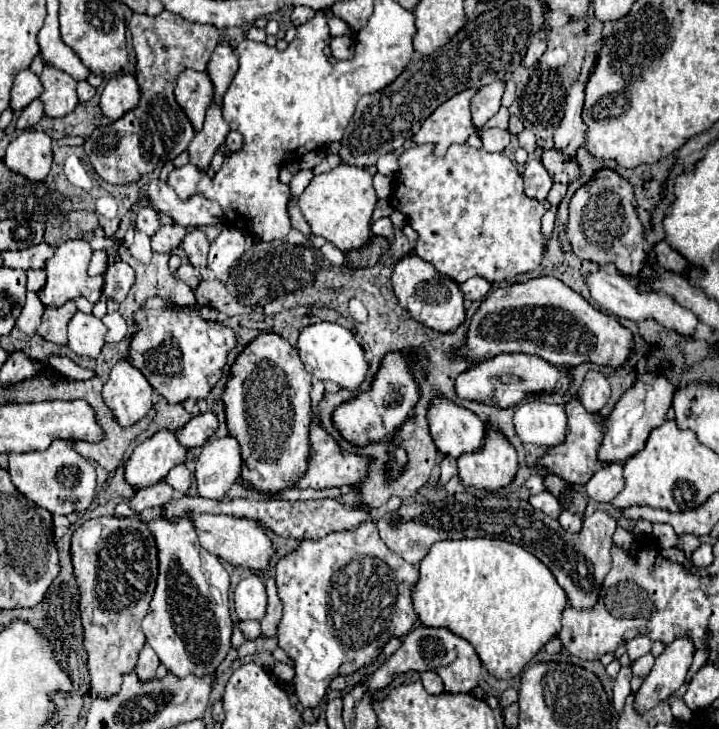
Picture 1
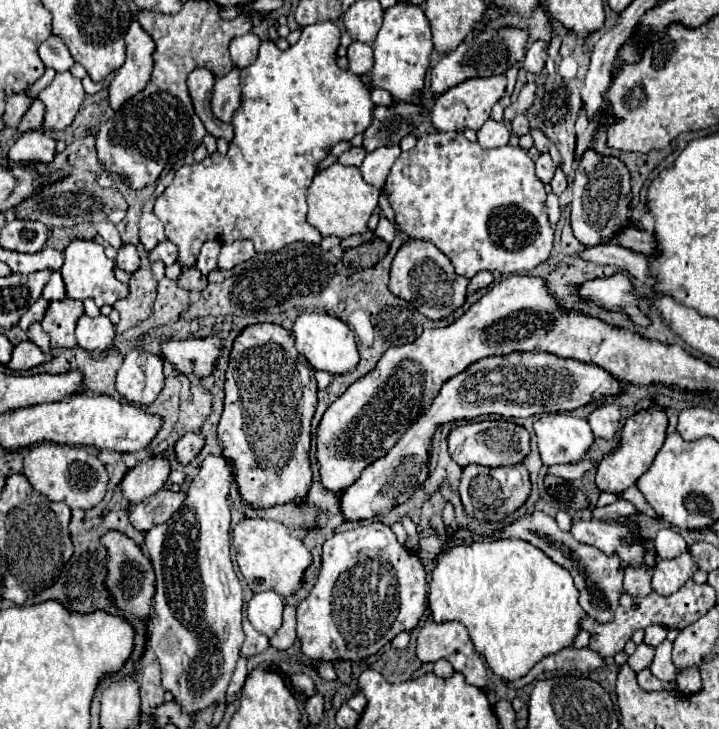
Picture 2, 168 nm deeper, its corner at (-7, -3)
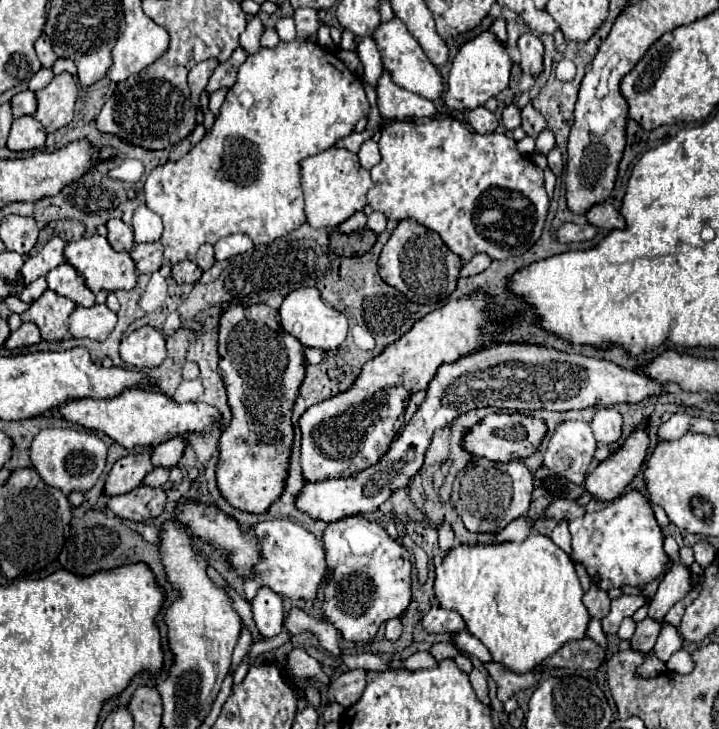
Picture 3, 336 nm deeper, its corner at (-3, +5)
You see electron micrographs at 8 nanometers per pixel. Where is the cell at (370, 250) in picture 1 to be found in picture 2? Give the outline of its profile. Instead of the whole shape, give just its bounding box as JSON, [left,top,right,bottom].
[343,238,389,268]

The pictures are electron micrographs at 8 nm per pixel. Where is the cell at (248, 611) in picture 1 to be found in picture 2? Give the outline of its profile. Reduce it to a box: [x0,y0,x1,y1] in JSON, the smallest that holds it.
[247,592,285,638]

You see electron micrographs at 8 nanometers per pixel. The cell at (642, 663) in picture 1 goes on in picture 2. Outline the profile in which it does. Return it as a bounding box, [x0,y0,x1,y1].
[651,640,677,682]

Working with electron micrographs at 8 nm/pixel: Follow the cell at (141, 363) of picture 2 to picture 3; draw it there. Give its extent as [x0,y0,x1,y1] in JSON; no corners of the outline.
[119,326,165,368]

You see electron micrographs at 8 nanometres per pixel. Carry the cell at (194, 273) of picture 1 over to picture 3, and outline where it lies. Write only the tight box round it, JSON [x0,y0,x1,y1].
[171,260,203,284]

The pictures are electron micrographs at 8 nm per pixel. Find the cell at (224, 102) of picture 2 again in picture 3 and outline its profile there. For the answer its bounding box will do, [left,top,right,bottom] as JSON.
[205,48,247,96]

